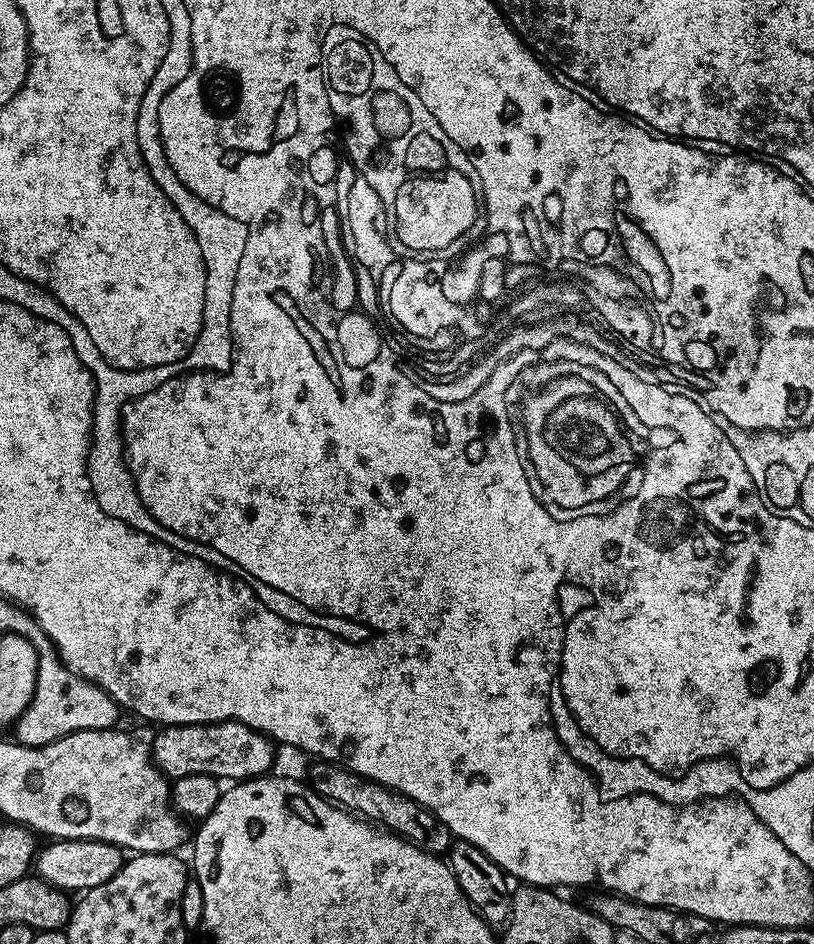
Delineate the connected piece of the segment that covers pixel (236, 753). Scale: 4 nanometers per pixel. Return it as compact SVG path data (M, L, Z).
M223 720L217 724L174 724L161 727L157 732L160 733L156 741L153 739L150 744L152 758L169 781L175 782L190 774L206 774L221 782L239 782L273 771L273 741L237 720Z

